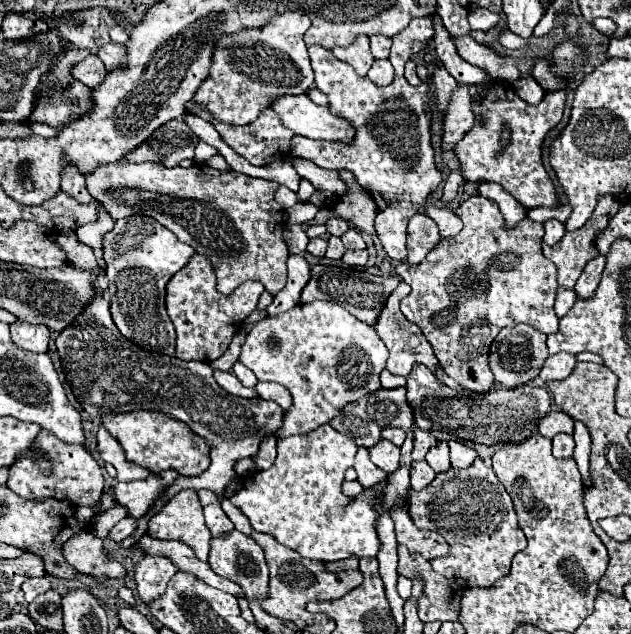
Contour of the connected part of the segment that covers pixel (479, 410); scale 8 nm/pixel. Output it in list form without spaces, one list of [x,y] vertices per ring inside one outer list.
[[[416,364],[406,378],[396,376],[388,370],[380,374],[382,388],[398,388],[406,386],[408,402],[414,410],[416,426],[422,430],[440,430],[454,434],[460,440],[476,442],[476,444],[518,444],[538,432],[538,420],[546,416],[550,406],[550,396],[546,388],[530,388],[520,386],[514,390],[492,390],[492,392],[466,392],[454,390],[440,384],[434,374],[424,366]]]

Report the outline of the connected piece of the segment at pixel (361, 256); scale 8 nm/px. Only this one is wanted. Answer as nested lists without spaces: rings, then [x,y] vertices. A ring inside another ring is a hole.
[[[348,250],[342,256],[342,262],[348,266],[356,266],[356,268],[364,268],[368,260],[368,250]]]

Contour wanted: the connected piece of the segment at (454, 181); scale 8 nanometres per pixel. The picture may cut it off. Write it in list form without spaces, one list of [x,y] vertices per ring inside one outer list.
[[[458,170],[452,171],[450,173],[448,179],[444,183],[443,194],[441,197],[441,201],[445,205],[447,205],[450,201],[452,201],[455,198],[455,196],[457,195],[460,182],[462,181],[463,178]]]

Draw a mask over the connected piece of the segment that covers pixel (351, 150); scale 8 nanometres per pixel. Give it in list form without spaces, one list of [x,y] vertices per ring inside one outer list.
[[[433,17],[415,18],[410,22],[406,30],[402,30],[400,34],[396,34],[392,38],[392,50],[390,50],[390,62],[394,66],[394,80],[390,86],[380,88],[374,82],[370,82],[366,76],[358,76],[354,72],[354,68],[346,62],[340,62],[332,50],[326,50],[322,46],[312,46],[308,48],[310,60],[312,60],[312,68],[316,74],[316,88],[322,90],[328,100],[330,100],[330,112],[334,112],[336,116],[342,116],[344,120],[350,120],[350,124],[354,124],[356,136],[352,140],[352,144],[330,144],[330,140],[308,140],[306,136],[294,136],[292,138],[292,156],[298,158],[306,158],[312,160],[320,167],[327,167],[331,170],[350,170],[360,186],[376,200],[378,204],[378,212],[380,216],[376,216],[376,234],[386,250],[386,254],[392,260],[404,260],[406,258],[406,226],[408,220],[422,210],[424,200],[432,194],[434,188],[440,186],[442,182],[442,172],[436,168],[434,164],[434,150],[430,144],[430,108],[428,108],[428,85],[427,81],[429,73],[427,69],[418,68],[417,73],[422,84],[414,87],[404,77],[404,66],[406,60],[410,60],[410,56],[414,56],[416,52],[420,52],[422,48],[426,48],[426,40],[430,35],[434,35]]]

